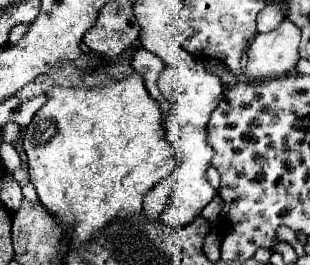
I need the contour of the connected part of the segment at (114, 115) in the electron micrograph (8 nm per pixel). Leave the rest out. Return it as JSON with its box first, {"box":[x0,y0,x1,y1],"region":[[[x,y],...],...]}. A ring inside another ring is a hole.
{"box":[23,71,177,247],"region":[[[135,71],[103,87],[51,87],[47,103],[35,113],[23,133],[23,149],[39,201],[63,223],[73,225],[71,247],[87,243],[111,219],[141,211],[143,195],[177,167],[177,151],[165,137],[159,103],[145,89],[143,73]]]}

